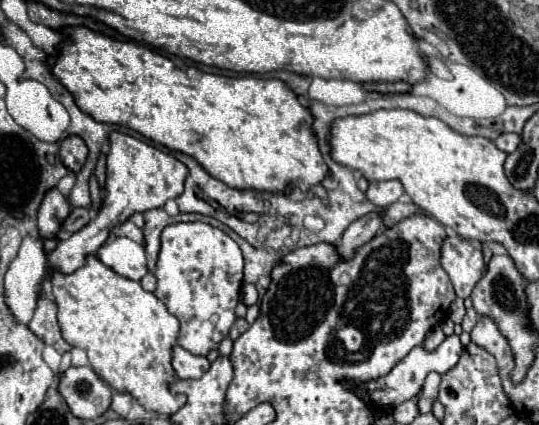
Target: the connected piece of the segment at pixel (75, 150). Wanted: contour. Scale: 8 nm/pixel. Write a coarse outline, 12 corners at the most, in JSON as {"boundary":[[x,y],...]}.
{"boundary":[[68,136],[60,142],[60,160],[78,174],[88,148],[82,138]]}

